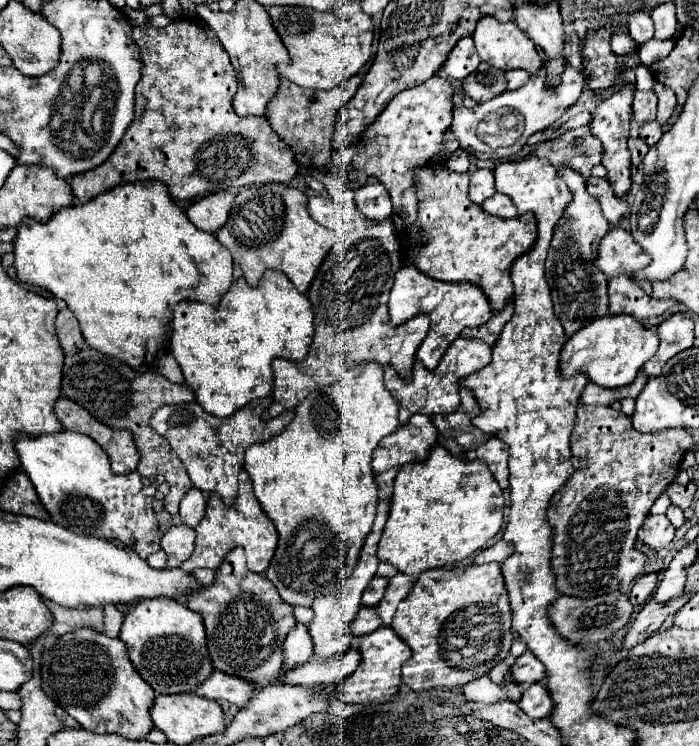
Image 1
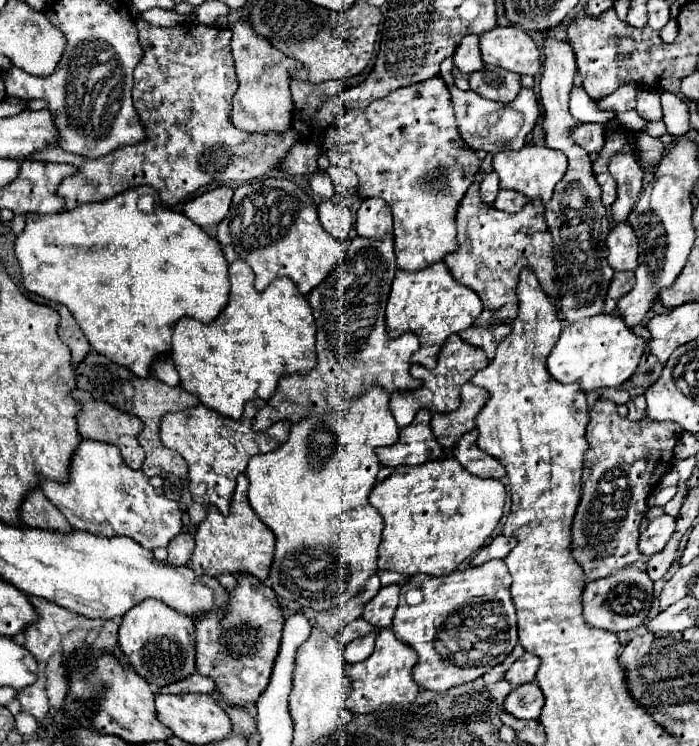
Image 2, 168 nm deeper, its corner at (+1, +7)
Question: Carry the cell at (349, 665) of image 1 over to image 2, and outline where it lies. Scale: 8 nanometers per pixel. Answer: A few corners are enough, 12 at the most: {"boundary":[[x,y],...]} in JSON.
{"boundary":[[376,631],[344,647],[346,663],[366,661],[374,651]]}

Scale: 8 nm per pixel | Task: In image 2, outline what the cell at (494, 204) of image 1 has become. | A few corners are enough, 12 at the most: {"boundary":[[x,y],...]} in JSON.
{"boundary":[[500,191],[494,207],[500,211],[520,211],[528,199],[516,191]]}

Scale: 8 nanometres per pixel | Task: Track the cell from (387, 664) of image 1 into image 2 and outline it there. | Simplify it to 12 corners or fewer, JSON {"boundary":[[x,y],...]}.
{"boundary":[[392,629],[350,667],[346,709],[370,713],[418,695],[410,669],[416,651]]}

